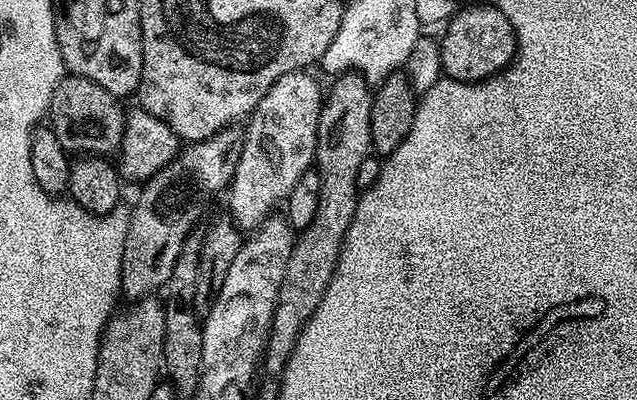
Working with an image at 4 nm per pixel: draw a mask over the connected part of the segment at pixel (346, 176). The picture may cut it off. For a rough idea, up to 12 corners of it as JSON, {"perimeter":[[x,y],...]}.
{"perimeter":[[337,75],[320,105],[322,194],[299,233],[268,329],[283,373],[356,217],[374,148],[373,89]]}

